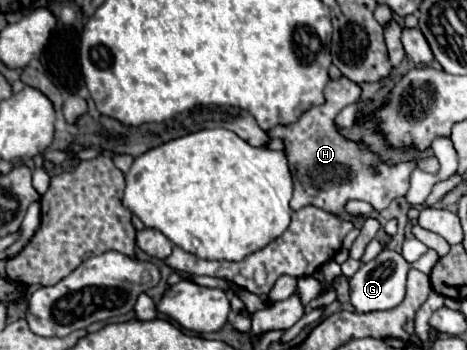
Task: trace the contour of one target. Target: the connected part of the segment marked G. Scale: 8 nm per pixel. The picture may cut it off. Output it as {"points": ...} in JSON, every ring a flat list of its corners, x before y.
{"points":[[384,250,376,260,362,264,360,270,350,278,350,302,356,308,356,312,366,314,374,310,392,310,404,300,406,292,406,274,410,270,410,264,392,250]]}

